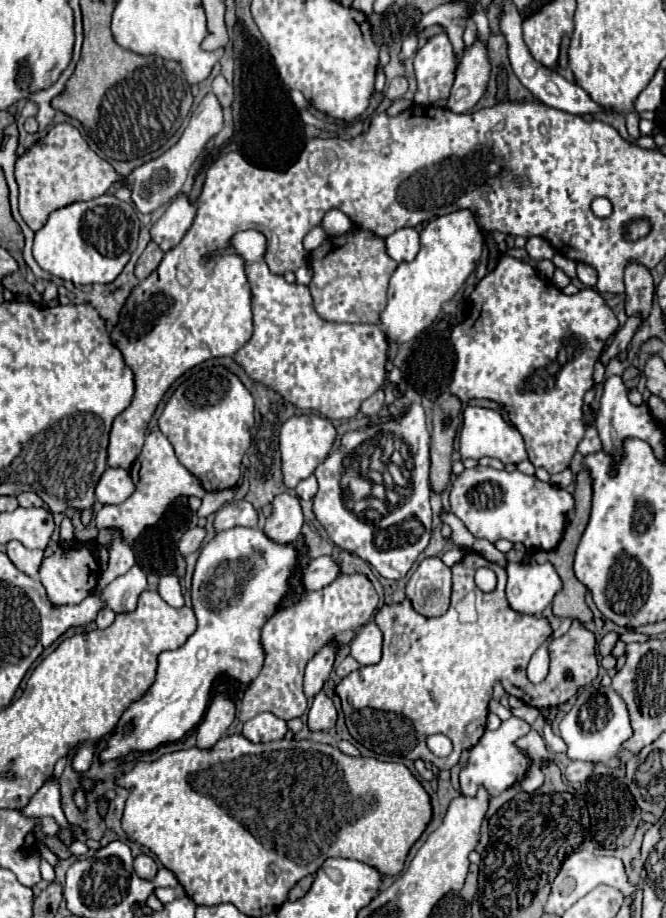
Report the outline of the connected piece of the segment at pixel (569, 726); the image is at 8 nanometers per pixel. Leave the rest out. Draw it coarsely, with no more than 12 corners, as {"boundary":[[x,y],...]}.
{"boundary":[[611,688],[601,730],[583,732],[577,716],[589,692],[577,696],[559,724],[571,760],[617,766],[631,736],[627,706]]}

